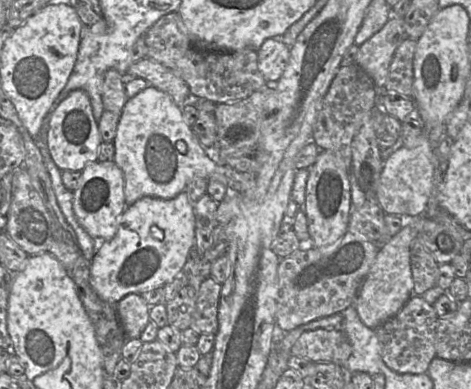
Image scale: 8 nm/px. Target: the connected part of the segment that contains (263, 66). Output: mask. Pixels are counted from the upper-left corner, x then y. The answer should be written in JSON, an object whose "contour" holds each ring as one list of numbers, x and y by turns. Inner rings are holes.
{"contour":[[268,38,257,53,258,67,266,82,276,84,289,62,290,47,279,38]]}

